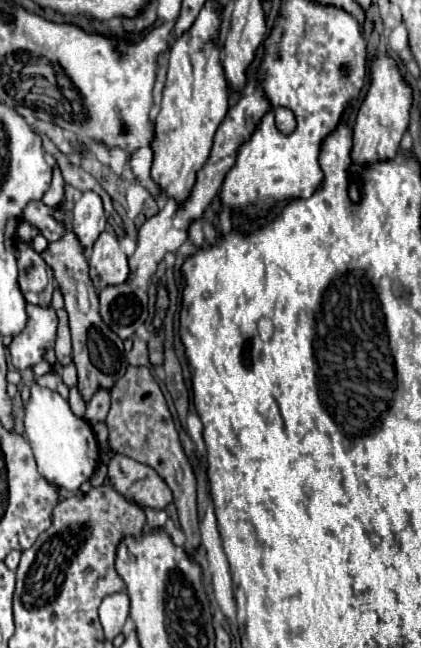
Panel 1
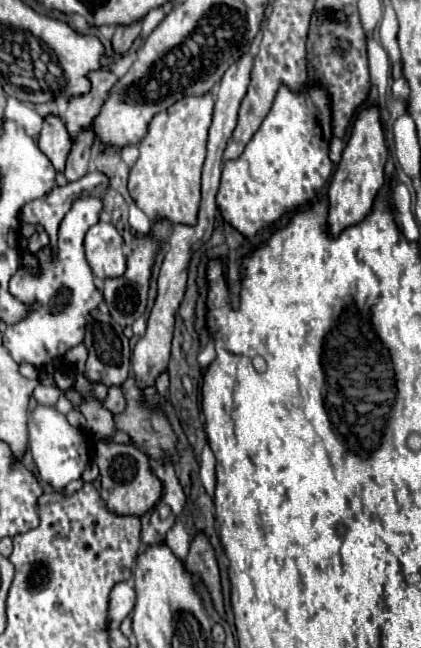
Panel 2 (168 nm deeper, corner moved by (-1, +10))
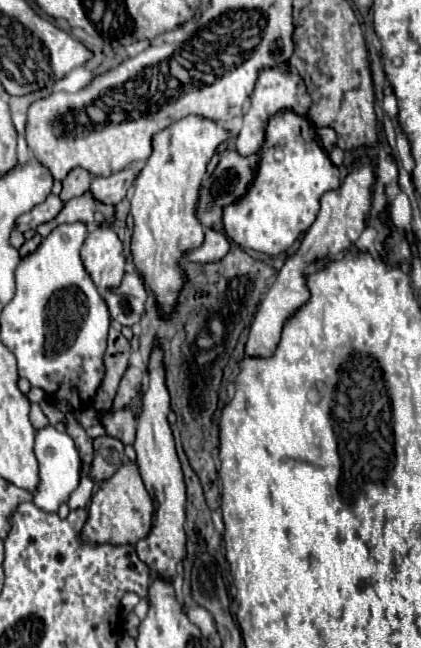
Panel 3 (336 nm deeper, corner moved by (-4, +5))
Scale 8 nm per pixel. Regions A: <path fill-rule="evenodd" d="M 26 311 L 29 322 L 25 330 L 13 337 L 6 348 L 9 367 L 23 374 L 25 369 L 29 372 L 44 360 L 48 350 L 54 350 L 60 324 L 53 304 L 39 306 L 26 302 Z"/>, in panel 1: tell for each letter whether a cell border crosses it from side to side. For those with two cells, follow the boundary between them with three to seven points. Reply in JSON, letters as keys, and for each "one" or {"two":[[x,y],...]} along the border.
{"A":"one"}

